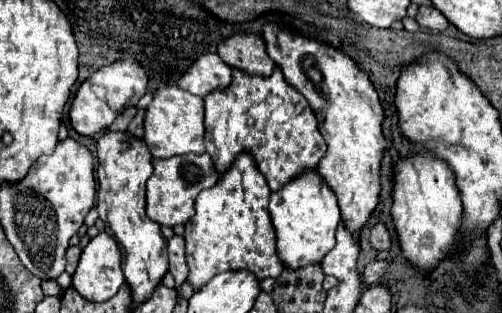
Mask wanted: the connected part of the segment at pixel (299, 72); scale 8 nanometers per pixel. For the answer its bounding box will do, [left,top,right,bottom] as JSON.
[263,25,387,235]

